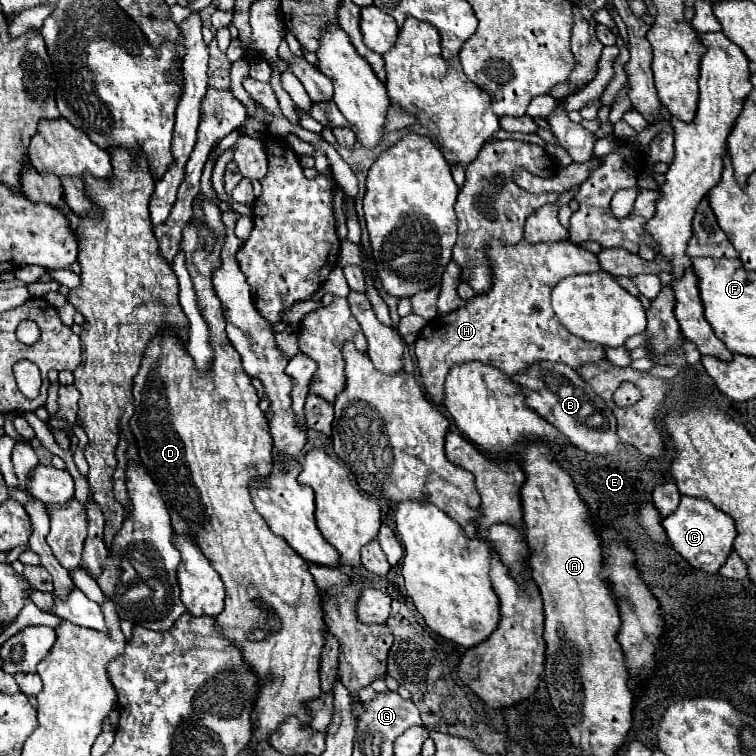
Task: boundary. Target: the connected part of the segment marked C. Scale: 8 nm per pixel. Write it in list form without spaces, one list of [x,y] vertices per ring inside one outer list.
[[[682,497],[678,509],[668,515],[662,521],[666,535],[672,543],[672,547],[696,569],[706,571],[706,573],[718,573],[722,563],[728,559],[732,553],[732,543],[736,539],[736,527],[734,519],[714,505],[706,503],[704,499],[692,499],[692,497]]]

